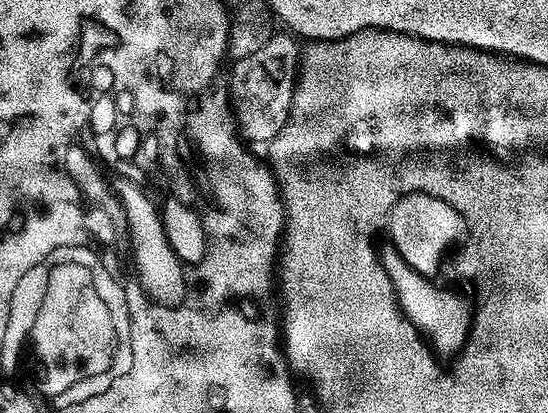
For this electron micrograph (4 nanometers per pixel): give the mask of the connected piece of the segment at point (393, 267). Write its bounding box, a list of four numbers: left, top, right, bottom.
[381,244,473,356]

